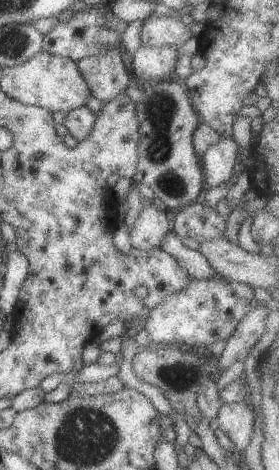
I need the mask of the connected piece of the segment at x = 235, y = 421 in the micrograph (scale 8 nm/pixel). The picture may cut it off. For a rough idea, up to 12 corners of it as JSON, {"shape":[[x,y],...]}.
{"shape":[[245,402],[223,404],[221,429],[238,453],[252,442],[254,413]]}

